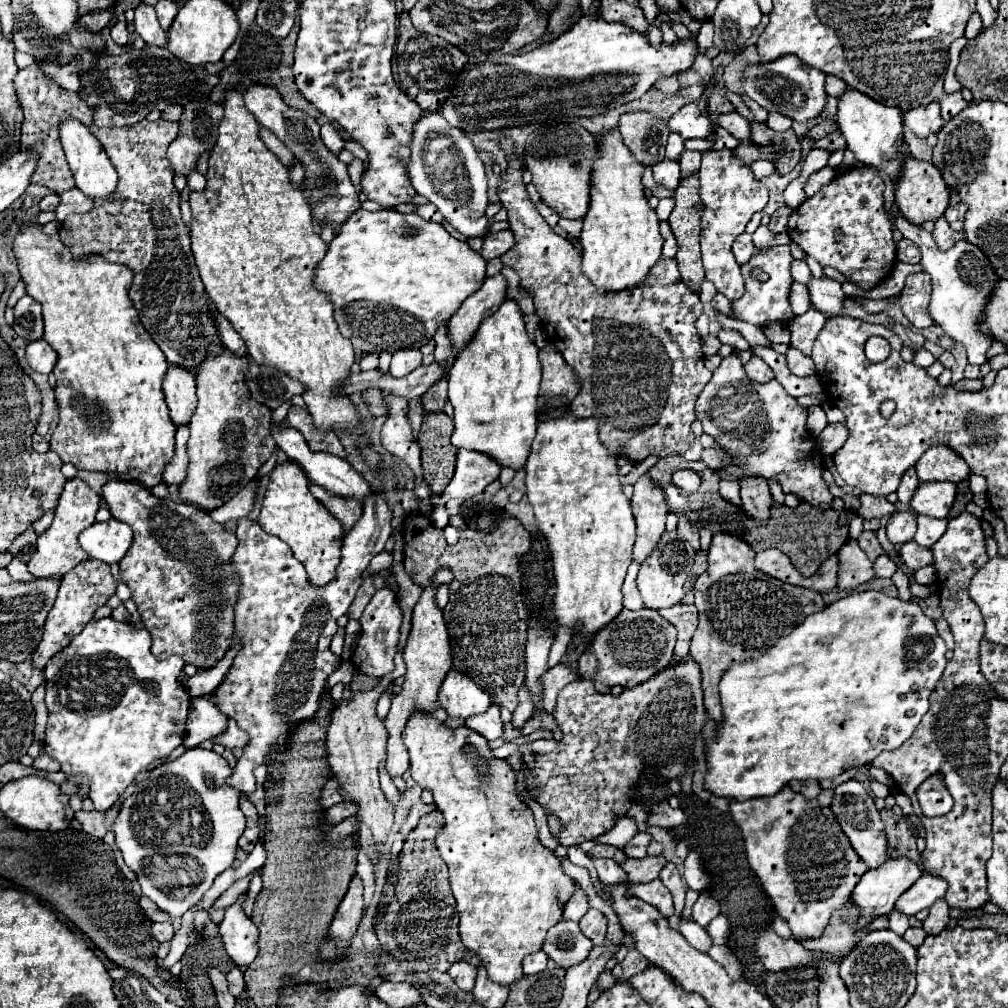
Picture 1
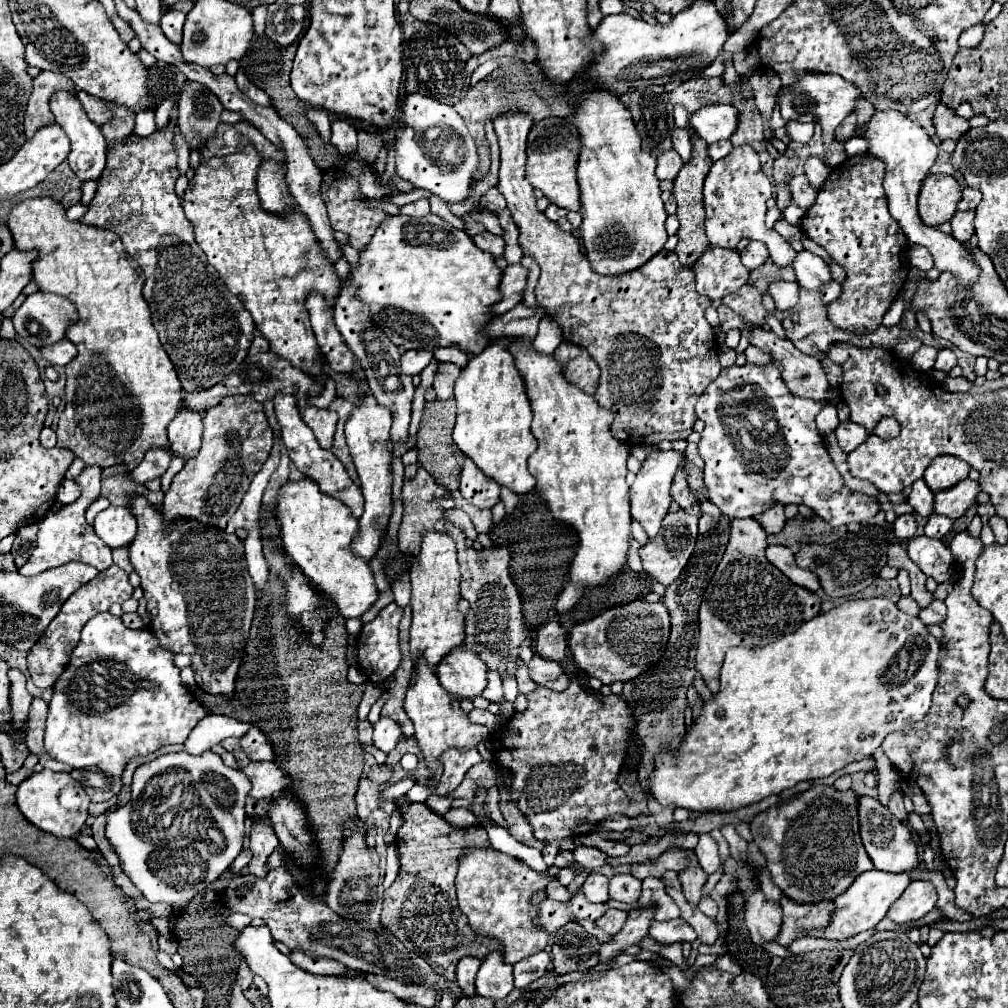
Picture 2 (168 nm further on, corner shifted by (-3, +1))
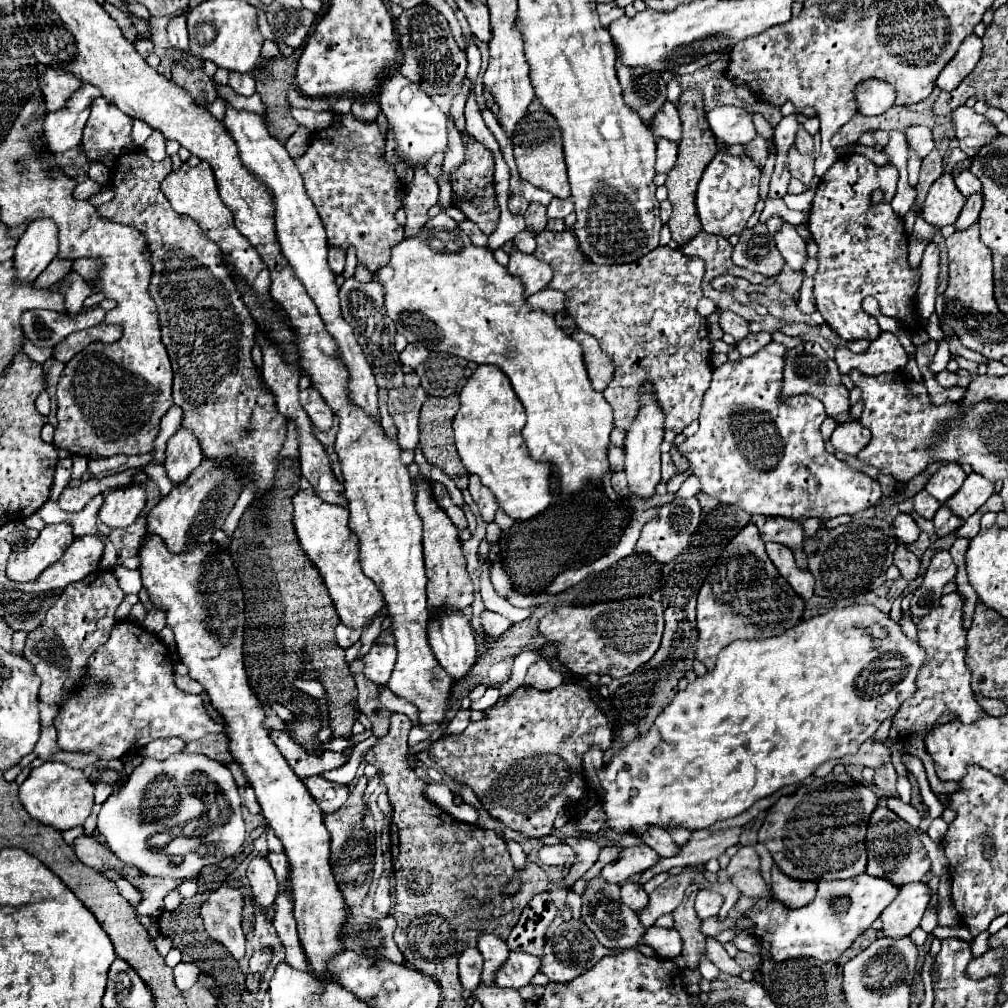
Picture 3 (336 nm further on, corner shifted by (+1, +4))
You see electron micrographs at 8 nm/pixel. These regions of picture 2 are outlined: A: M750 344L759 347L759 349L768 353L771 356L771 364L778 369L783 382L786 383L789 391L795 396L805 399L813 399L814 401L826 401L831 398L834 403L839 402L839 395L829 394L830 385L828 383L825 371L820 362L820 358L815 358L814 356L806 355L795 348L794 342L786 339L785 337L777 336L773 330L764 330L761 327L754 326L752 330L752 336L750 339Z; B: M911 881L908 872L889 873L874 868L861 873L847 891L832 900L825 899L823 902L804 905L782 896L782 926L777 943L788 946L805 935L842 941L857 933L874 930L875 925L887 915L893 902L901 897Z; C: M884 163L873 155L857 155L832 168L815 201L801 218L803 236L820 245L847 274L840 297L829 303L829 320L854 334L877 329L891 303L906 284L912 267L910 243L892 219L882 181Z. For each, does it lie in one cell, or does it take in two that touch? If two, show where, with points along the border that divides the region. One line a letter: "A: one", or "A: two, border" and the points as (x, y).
A: one
B: two, border (832, 900), (835, 909), (828, 924), (824, 929), (812, 930), (809, 934)
C: one

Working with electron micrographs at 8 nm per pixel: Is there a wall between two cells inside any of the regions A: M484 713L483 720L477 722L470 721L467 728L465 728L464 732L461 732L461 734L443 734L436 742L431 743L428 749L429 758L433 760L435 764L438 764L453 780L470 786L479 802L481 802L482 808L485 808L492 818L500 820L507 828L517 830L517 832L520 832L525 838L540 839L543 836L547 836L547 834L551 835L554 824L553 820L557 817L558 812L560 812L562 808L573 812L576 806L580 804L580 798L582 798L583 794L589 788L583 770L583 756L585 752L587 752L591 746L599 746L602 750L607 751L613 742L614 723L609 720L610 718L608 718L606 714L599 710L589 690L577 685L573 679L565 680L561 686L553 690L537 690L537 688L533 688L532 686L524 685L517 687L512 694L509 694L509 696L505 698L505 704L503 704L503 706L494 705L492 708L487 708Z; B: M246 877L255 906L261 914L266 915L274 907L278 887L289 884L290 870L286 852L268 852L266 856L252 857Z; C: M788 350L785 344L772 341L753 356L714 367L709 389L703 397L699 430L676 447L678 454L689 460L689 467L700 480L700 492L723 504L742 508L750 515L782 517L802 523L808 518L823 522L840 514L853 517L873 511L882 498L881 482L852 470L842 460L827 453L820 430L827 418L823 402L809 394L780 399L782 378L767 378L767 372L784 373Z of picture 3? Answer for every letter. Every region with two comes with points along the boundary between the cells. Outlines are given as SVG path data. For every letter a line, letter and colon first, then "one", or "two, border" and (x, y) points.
A: one
B: two, border (267, 856), (267, 863), (274, 871), (279, 885)
C: one

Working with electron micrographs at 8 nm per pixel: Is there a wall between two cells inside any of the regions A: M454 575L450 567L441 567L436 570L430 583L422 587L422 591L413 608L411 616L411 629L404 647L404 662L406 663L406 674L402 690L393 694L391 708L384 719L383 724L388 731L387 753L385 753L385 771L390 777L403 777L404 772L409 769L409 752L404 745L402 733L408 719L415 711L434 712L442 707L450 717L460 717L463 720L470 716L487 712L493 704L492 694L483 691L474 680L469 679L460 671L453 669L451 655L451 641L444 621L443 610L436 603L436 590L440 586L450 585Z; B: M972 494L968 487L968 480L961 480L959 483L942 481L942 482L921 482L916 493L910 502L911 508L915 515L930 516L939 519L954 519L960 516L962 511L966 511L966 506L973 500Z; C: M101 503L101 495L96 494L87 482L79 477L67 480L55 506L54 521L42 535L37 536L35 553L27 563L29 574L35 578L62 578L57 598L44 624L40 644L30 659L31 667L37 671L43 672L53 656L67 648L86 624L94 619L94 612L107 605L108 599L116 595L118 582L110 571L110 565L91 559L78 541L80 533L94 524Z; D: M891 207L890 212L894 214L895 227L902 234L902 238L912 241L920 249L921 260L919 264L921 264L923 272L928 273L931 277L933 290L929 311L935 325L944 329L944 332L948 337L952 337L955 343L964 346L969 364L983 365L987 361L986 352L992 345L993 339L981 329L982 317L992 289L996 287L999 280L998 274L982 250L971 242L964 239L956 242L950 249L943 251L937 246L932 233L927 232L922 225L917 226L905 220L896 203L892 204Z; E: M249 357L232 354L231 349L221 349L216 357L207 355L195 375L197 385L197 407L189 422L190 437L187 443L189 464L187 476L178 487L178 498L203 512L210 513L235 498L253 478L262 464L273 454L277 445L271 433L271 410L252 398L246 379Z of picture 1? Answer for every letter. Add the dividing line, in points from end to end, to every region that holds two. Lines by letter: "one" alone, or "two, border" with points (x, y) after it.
A: two, border (452, 669), (445, 675), (439, 685), (437, 695), (439, 706)
B: two, border (957, 483), (956, 494), (947, 513), (947, 518)
C: two, border (90, 559), (85, 559), (76, 564), (61, 577)
D: one
E: one

